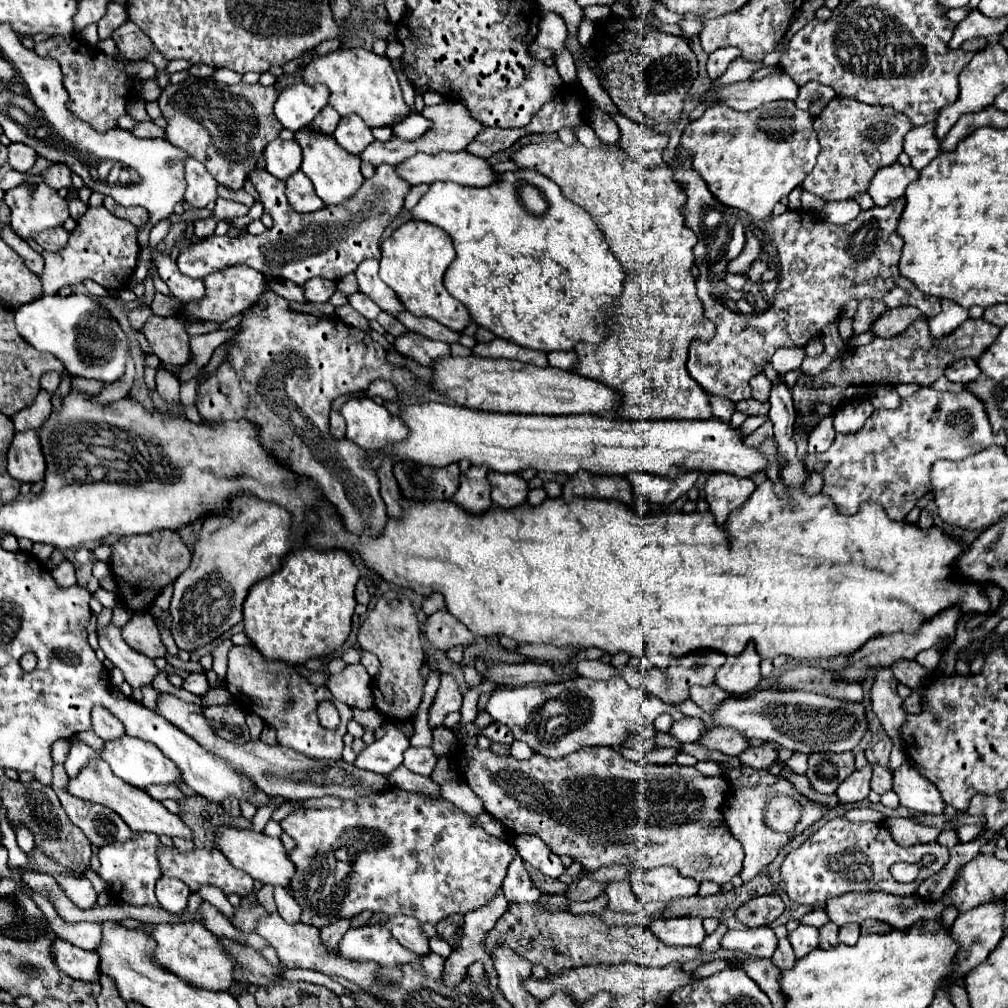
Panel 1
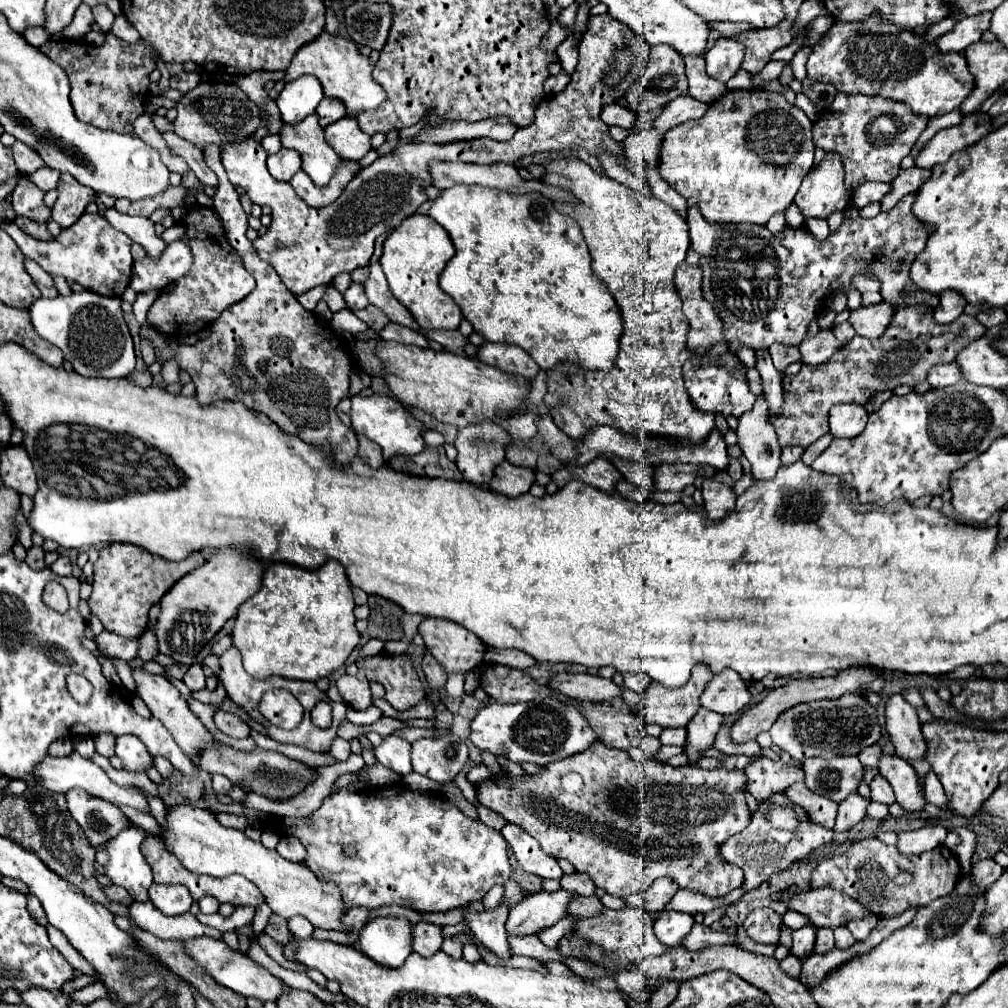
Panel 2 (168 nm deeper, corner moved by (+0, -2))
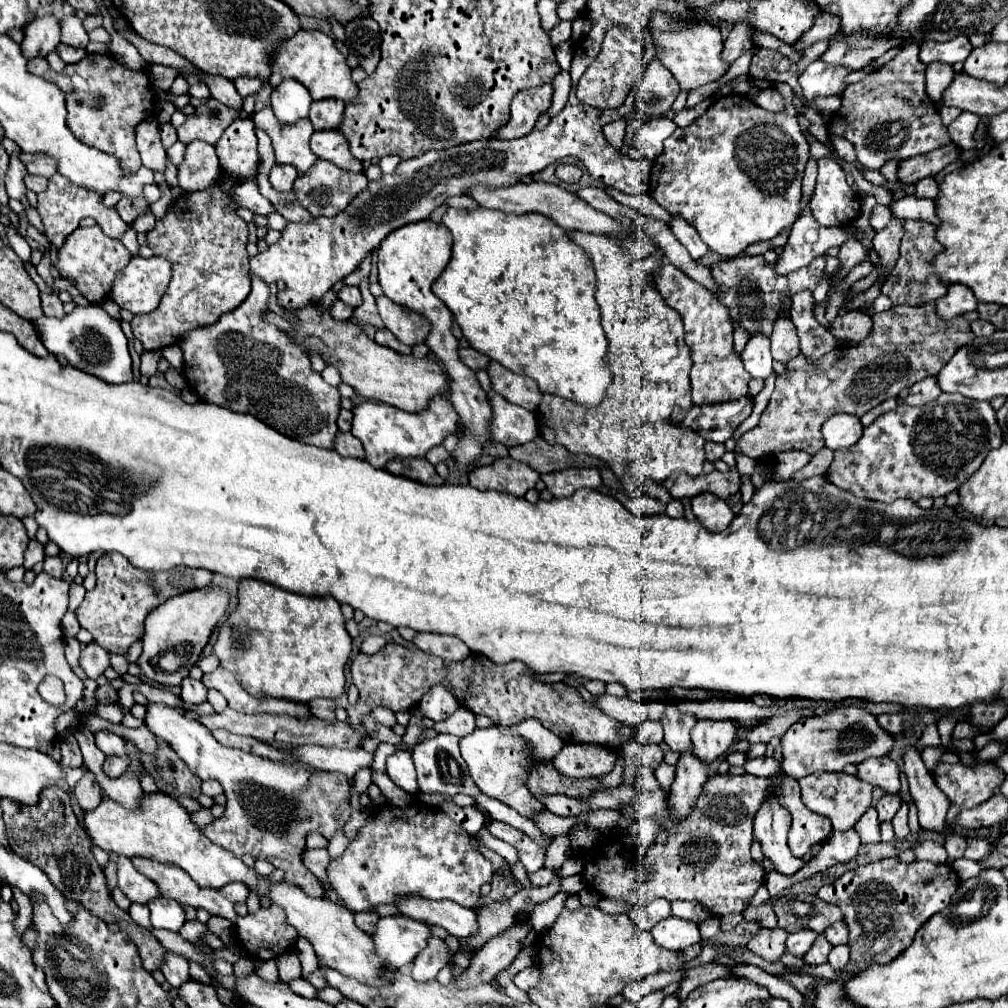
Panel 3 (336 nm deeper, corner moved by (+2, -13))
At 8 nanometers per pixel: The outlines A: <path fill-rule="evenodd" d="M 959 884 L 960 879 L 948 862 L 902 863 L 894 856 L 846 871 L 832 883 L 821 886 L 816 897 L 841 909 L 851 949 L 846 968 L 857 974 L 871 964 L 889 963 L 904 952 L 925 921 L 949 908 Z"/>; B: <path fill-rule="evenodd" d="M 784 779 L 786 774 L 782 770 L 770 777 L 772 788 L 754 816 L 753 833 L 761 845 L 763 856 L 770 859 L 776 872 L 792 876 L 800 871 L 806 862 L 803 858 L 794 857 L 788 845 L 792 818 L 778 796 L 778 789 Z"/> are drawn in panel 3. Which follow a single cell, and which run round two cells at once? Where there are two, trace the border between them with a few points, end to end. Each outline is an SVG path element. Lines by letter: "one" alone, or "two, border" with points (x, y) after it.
A: one
B: one

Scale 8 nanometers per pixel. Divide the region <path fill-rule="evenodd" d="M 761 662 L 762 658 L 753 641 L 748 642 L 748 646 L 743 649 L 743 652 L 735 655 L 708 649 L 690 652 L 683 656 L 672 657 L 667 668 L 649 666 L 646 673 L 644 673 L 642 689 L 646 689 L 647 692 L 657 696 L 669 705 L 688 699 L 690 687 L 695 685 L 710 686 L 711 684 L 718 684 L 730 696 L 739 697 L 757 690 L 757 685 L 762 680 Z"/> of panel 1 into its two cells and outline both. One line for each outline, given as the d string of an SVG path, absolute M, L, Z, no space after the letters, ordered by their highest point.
M748 642L748 646L740 654L728 655L725 664L717 670L714 684L734 697L752 693L762 680L761 662L756 644Z
M699 650L684 654L683 656L672 657L667 668L656 668L649 666L644 673L644 684L642 689L657 696L664 703L673 705L688 699L690 687L710 686L715 682L717 670L725 664L728 654L716 650Z

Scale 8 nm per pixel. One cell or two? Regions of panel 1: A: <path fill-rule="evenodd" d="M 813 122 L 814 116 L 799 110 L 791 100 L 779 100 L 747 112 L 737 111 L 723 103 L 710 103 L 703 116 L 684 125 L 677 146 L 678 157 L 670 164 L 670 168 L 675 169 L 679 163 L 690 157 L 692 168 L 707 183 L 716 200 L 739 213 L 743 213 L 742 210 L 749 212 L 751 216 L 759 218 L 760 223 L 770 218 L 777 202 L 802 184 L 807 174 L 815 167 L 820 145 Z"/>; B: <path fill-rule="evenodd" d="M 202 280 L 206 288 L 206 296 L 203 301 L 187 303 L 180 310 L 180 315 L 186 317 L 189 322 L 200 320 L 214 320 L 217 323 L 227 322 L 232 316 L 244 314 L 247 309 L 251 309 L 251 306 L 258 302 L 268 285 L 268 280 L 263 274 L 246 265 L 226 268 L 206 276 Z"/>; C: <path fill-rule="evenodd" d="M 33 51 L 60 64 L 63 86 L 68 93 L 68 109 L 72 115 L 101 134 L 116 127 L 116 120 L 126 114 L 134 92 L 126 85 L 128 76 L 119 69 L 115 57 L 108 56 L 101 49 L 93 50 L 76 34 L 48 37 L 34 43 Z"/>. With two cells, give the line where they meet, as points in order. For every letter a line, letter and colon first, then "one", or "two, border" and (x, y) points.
A: one
B: one
C: one

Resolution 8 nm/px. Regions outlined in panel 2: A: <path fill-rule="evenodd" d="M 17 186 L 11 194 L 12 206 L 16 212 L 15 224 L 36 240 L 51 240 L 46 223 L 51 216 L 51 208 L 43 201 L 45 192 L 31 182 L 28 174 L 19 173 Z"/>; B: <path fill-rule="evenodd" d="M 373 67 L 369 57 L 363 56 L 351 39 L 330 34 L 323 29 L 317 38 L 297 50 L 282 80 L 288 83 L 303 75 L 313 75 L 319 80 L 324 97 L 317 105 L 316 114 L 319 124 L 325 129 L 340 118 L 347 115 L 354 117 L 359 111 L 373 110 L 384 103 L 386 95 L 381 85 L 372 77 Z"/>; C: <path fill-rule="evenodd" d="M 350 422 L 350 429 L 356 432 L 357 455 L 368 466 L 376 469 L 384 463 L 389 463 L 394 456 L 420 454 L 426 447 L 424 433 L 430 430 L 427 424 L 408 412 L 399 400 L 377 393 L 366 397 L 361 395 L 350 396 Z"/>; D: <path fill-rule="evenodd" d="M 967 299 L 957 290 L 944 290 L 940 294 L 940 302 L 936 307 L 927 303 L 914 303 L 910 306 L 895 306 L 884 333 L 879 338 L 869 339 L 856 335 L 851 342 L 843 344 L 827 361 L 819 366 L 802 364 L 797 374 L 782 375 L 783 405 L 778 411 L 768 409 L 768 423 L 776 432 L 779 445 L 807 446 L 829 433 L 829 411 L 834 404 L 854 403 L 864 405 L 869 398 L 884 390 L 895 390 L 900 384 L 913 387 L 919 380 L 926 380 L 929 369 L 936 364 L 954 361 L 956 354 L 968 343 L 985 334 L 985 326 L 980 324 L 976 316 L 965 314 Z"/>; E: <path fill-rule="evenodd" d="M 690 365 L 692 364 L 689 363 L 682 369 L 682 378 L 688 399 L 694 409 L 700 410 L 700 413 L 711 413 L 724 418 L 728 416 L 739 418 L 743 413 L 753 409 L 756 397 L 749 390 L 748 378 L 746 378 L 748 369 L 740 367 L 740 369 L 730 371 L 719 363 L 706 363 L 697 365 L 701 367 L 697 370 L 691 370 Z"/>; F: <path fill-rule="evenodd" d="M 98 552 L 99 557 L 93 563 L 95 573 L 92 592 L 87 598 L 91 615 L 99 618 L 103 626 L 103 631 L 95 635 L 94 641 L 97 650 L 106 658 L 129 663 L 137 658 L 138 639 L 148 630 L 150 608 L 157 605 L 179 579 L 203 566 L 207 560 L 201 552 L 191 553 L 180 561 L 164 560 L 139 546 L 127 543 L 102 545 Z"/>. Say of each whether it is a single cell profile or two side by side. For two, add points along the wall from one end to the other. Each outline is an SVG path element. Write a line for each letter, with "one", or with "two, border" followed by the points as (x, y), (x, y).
A: two, border (16, 215), (22, 214), (34, 221), (45, 223)
B: two, border (324, 97), (338, 98), (343, 103), (348, 114)
C: two, border (356, 435), (361, 433), (371, 439), (379, 447), (384, 462)
D: two, border (933, 308), (933, 318), (938, 323), (948, 323), (961, 313), (964, 313)
E: one
F: two, border (103, 631), (112, 632), (117, 636), (137, 639)

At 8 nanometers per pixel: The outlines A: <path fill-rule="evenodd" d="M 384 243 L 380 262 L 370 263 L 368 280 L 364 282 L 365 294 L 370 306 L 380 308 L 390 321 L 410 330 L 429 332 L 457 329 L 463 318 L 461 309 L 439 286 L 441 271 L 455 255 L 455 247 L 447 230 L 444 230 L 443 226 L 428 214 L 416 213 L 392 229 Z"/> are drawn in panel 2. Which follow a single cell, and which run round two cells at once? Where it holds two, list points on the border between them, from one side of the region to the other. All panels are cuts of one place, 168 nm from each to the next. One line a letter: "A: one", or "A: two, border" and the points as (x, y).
A: two, border (379, 262), (390, 291), (407, 308), (420, 330)

